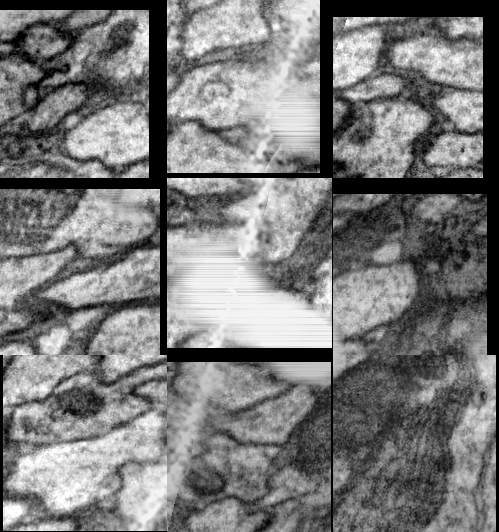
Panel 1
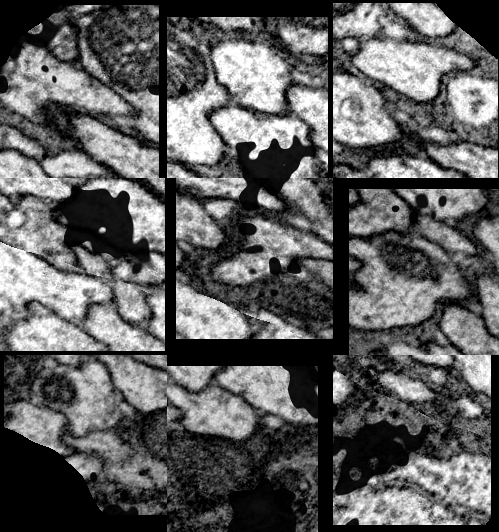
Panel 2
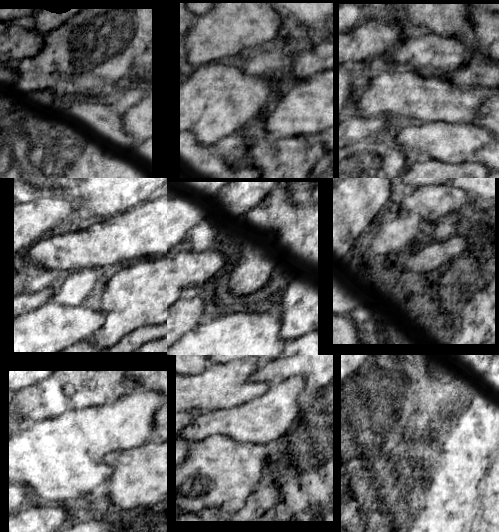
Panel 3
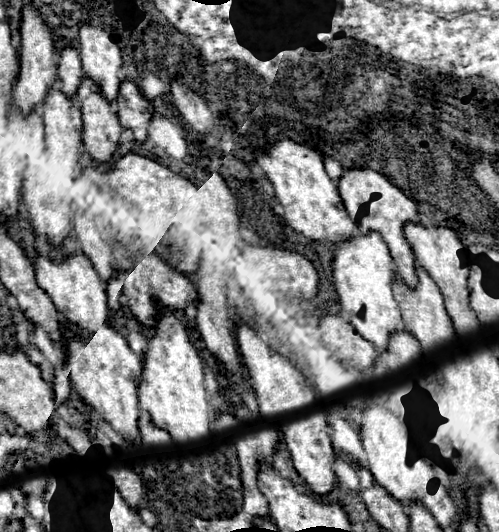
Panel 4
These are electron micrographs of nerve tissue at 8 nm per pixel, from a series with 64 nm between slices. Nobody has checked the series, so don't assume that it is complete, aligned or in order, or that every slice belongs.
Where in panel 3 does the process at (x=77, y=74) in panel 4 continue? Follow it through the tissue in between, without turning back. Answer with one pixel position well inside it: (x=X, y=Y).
(x=497, y=156)

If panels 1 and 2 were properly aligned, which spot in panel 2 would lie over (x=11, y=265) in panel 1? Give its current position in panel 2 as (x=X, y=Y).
(x=93, y=83)

